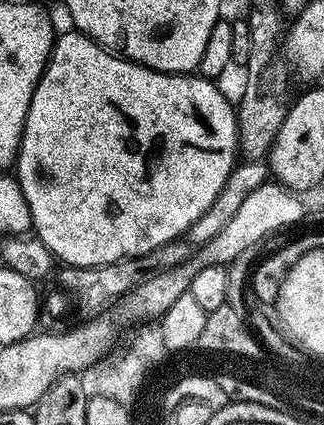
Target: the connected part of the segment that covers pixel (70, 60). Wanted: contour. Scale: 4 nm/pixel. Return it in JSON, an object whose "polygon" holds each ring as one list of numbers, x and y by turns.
{"polygon":[[60,33,56,37,51,61,47,63,33,92,33,100,23,125,23,143,19,145,17,181,31,209,34,233,51,249,56,259,60,263,68,262,65,264,71,268,103,267,123,259,142,258,155,249,161,249,167,242,180,239,190,229,231,178,231,171,237,165,239,124,236,107,227,103,226,96,215,87,217,85,212,79,194,73,166,74,160,70,151,70,140,62,133,62,126,56,100,46,85,34,70,33]]}

